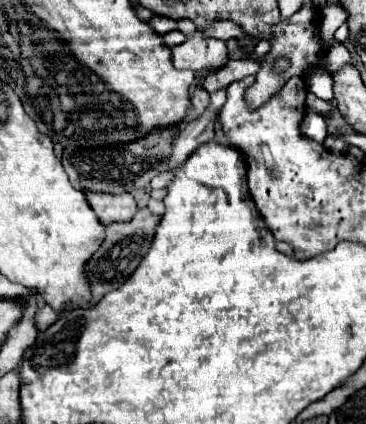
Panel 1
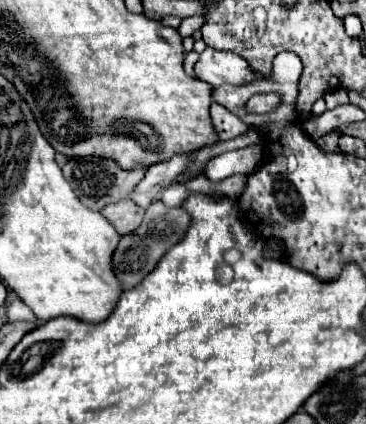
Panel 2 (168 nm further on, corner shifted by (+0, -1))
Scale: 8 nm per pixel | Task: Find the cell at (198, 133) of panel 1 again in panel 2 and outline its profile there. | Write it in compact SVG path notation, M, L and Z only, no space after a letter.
M175 156L169 162L161 162L157 166L151 166L147 170L147 174L143 176L143 180L129 194L129 200L141 208L147 208L163 188L173 184L173 180L187 168L189 160L191 160L189 156Z

